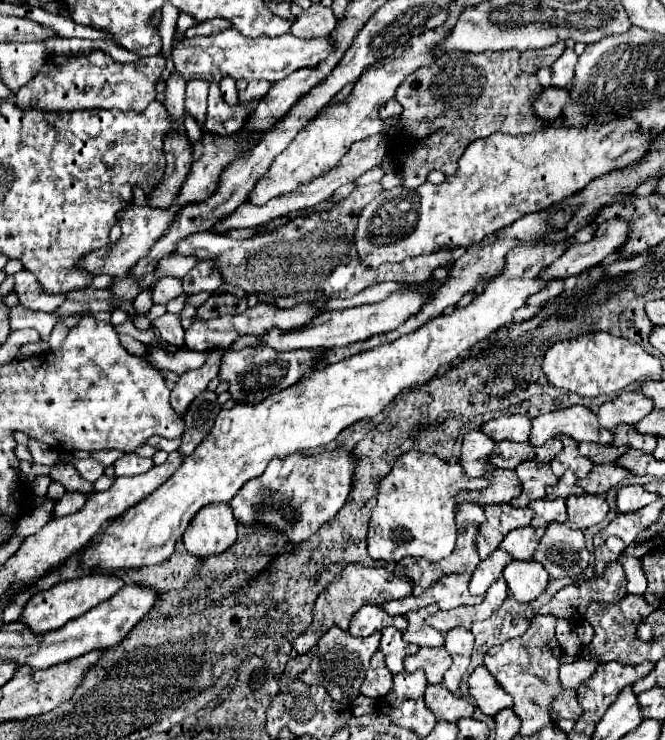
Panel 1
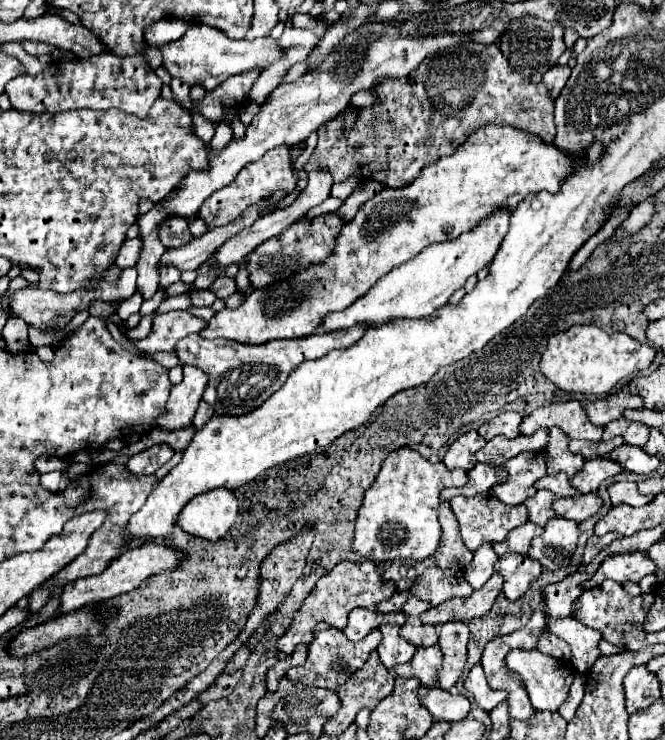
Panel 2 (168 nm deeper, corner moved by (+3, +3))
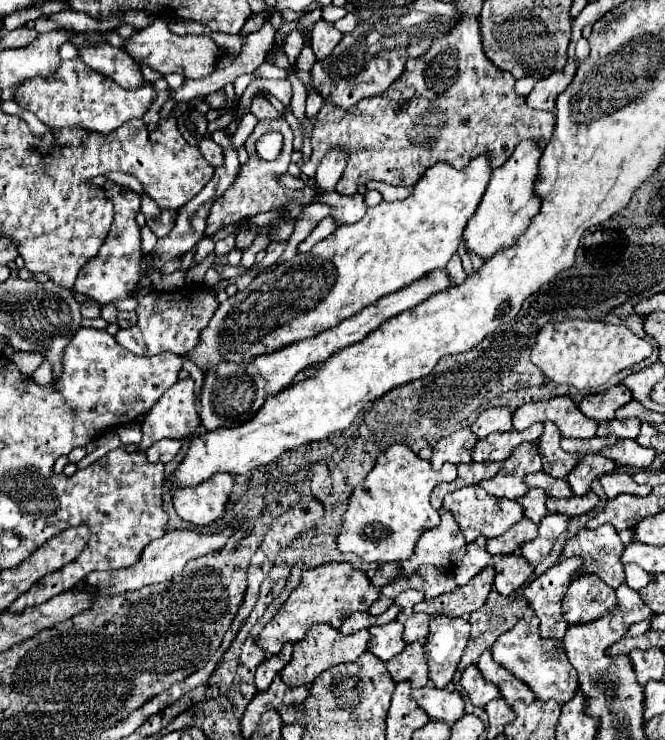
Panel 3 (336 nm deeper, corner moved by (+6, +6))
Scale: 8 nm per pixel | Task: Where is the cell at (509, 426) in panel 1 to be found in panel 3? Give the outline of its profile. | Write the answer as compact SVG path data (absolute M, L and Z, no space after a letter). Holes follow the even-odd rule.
M490 407L478 415L470 429L480 439L494 431L512 431L512 411L508 407Z

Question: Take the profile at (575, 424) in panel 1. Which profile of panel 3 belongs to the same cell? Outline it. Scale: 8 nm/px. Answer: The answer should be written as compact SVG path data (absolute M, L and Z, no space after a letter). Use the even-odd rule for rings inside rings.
M554 397L548 401L538 401L538 403L528 403L522 405L514 411L512 423L514 429L524 431L532 423L546 423L552 421L558 425L560 433L564 437L576 437L576 439L590 439L596 435L598 423L588 419L570 397Z

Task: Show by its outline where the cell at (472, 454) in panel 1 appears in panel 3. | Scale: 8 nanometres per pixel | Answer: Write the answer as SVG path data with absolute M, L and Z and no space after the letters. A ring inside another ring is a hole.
M462 429L456 431L444 439L440 439L434 449L432 449L432 457L430 463L434 469L440 469L442 463L470 463L470 449L474 447L474 443L478 441L478 437L470 431L470 429Z

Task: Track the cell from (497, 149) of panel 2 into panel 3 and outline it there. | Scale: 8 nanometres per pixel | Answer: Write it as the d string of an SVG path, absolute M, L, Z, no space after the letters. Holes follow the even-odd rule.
M480 155L462 171L456 171L448 163L438 163L426 171L416 183L414 193L404 201L386 203L366 211L362 221L354 225L342 225L308 253L298 253L294 259L280 265L276 271L258 275L244 291L228 297L212 315L208 327L200 333L198 345L190 351L190 361L202 371L210 373L220 363L248 365L258 355L274 353L294 341L314 337L326 329L336 327L340 321L356 315L360 309L376 303L380 297L390 295L412 281L418 281L426 273L446 267L450 257L456 253L462 239L462 229L474 215L484 189L490 181L492 169L488 167L488 155Z

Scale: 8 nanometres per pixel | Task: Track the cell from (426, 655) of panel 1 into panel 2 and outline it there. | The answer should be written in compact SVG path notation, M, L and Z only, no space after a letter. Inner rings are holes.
M433 644L427 648L417 648L415 656L409 662L393 668L393 674L403 678L417 676L421 684L429 688L437 684L437 672L441 668L441 662L443 662L443 654L439 650L439 644Z

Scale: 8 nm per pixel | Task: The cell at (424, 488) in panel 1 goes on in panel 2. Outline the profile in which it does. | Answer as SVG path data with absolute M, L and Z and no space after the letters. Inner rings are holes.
M403 446L393 450L377 474L373 486L365 492L363 504L355 520L353 550L375 562L401 560L425 560L441 546L441 524L437 520L437 508L441 504L439 494L447 486L465 486L467 472L461 468L447 470L443 462L429 462L419 452Z

